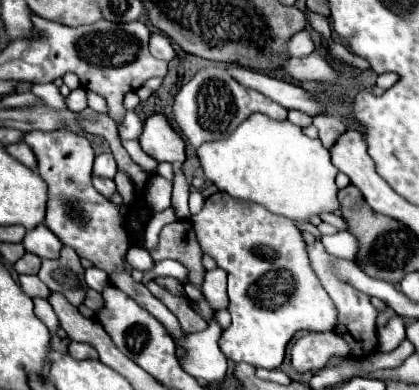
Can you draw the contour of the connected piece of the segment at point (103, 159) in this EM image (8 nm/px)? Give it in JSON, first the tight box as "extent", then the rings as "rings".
{"extent":[94,154,116,178],"rings":[[[100,154],[94,160],[94,174],[96,176],[104,176],[104,178],[114,178],[116,174],[116,160],[112,154]]]}

